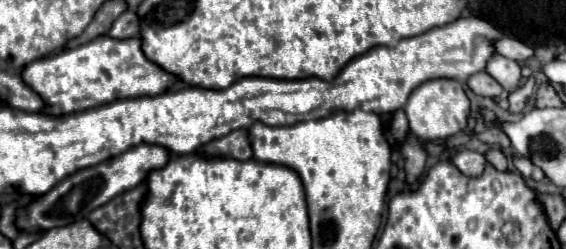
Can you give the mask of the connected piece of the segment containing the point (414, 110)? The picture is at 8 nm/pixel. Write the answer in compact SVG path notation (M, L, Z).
M430 79L418 85L404 107L410 131L420 139L444 139L450 135L456 135L466 127L468 113L470 113L470 101L462 89L462 83L456 79Z

